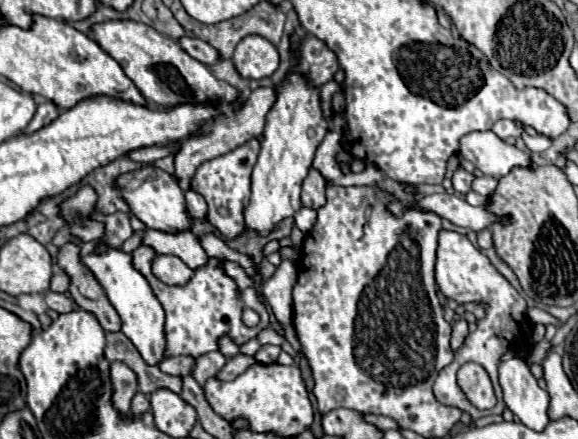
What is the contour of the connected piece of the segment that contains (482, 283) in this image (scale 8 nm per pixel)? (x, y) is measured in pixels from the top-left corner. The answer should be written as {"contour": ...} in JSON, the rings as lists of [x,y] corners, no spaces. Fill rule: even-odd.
{"contour":[[[441,229],[439,231],[439,247],[437,247],[437,263],[435,263],[435,281],[439,291],[447,297],[447,299],[455,299],[458,304],[467,302],[481,303],[487,311],[487,317],[477,321],[477,331],[469,333],[467,339],[463,341],[463,345],[455,351],[455,359],[451,365],[447,365],[439,377],[435,379],[433,385],[433,393],[437,395],[437,399],[445,405],[453,405],[453,407],[461,407],[463,411],[467,411],[473,419],[479,419],[483,415],[495,415],[495,413],[503,413],[503,397],[501,397],[501,387],[497,381],[497,359],[509,349],[513,347],[515,351],[523,351],[525,347],[517,347],[515,343],[525,343],[525,335],[529,335],[529,321],[525,317],[525,309],[527,303],[525,299],[509,285],[509,281],[497,273],[497,269],[489,263],[489,259],[461,233],[455,231],[447,231]],[[467,361],[475,361],[479,365],[485,367],[485,371],[489,373],[493,387],[495,387],[495,395],[497,395],[497,405],[489,411],[479,411],[471,405],[471,401],[463,395],[461,387],[457,385],[457,371],[463,363]]]}

